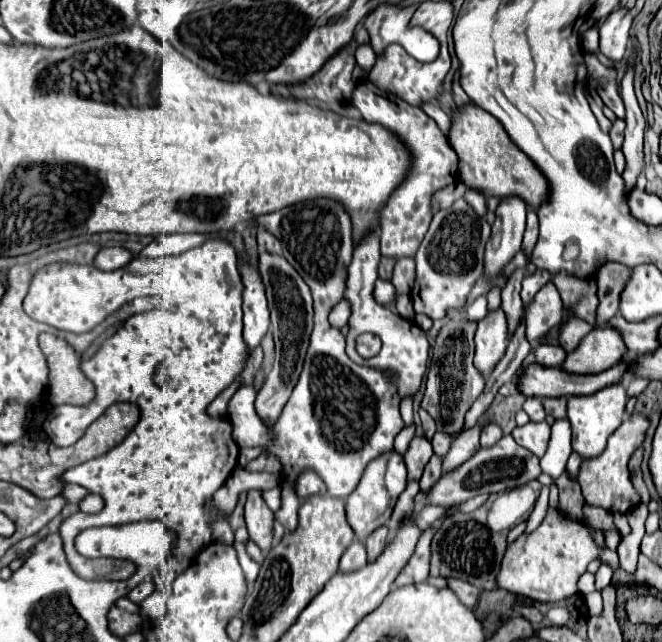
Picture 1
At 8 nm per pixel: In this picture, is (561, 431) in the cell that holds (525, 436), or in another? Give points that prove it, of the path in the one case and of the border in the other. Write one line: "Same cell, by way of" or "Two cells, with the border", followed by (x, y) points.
Two cells, with the border (540, 458), (543, 458), (544, 454), (546, 453), (548, 442), (550, 441), (551, 425)

